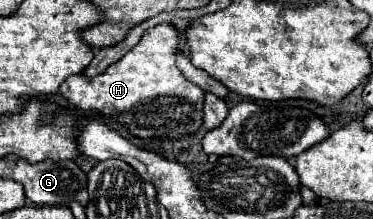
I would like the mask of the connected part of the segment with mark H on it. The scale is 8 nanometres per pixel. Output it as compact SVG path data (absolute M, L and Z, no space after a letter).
M162 22L148 28L140 42L104 74L92 80L88 80L84 74L70 76L60 86L60 94L84 112L94 112L120 122L136 138L178 140L182 136L196 134L202 128L202 102L206 92L186 80L178 70L178 52L182 52L180 30L172 22Z

